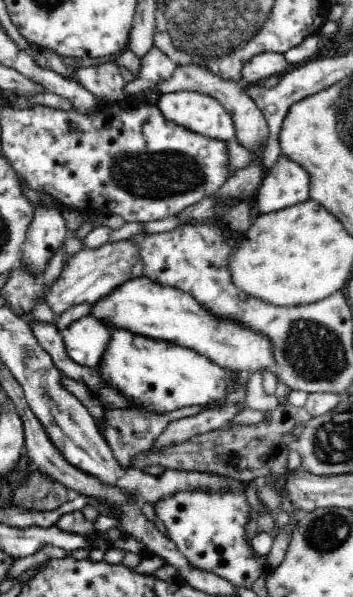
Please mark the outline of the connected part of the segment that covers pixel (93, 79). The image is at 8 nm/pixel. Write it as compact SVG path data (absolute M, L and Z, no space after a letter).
M113 62L77 69L64 78L82 84L87 91L104 100L117 103L126 98L123 96L126 81L122 78L118 65Z

